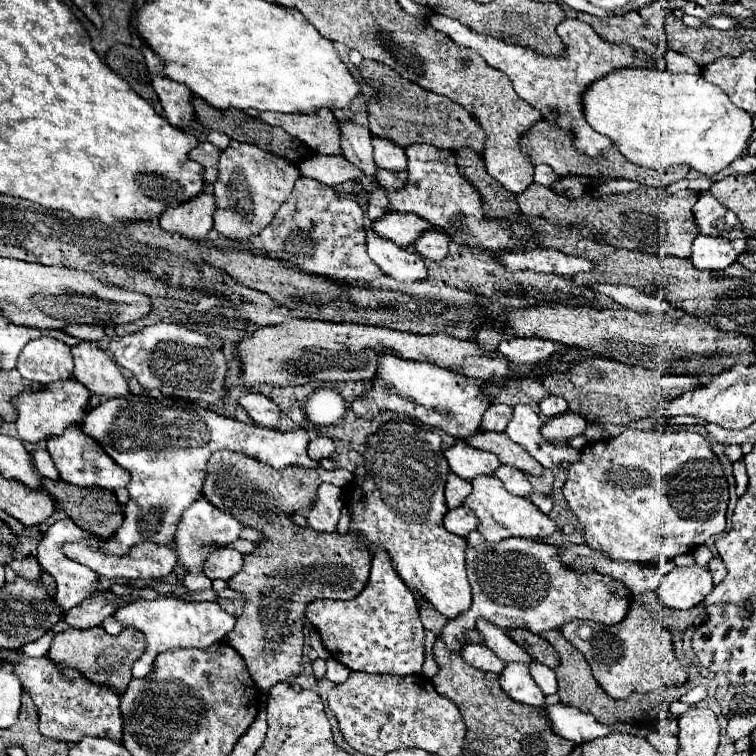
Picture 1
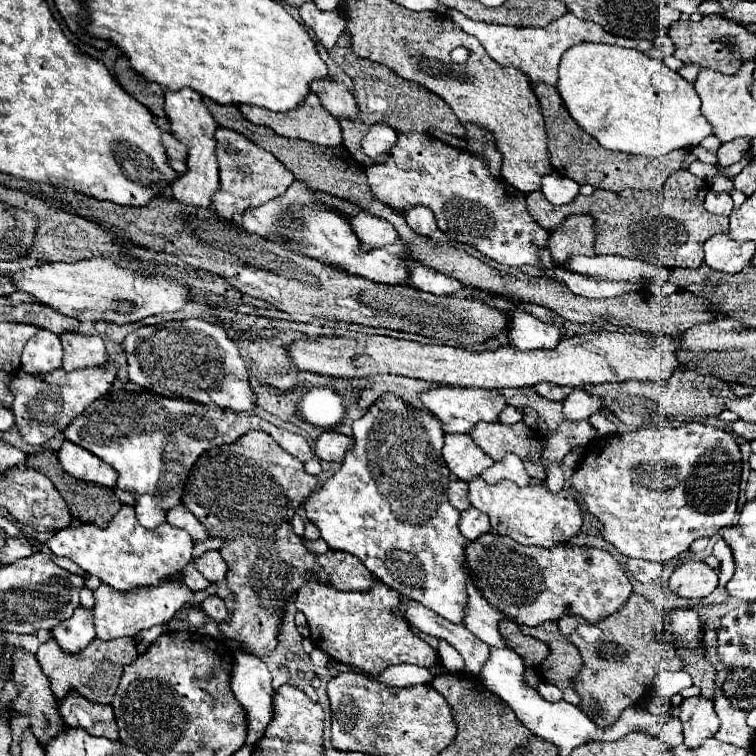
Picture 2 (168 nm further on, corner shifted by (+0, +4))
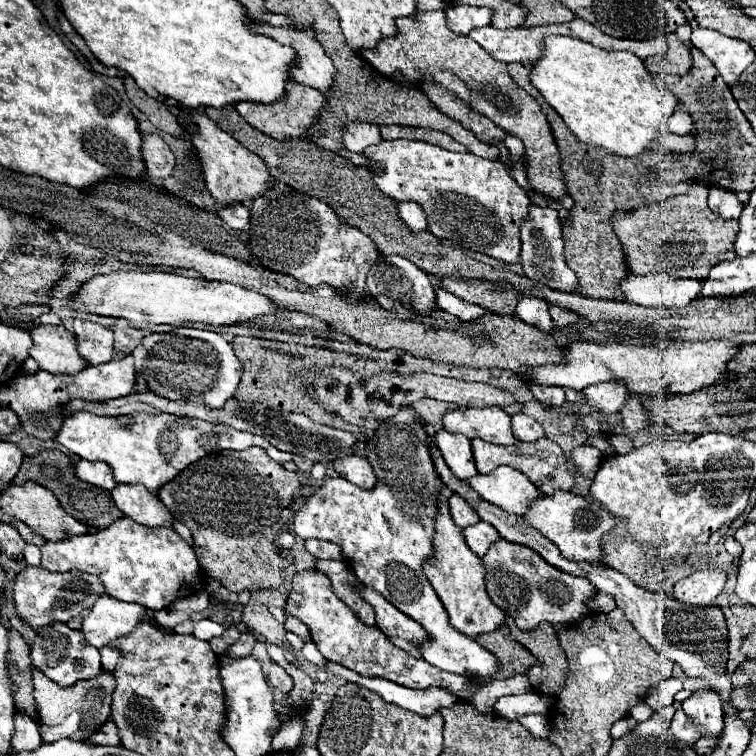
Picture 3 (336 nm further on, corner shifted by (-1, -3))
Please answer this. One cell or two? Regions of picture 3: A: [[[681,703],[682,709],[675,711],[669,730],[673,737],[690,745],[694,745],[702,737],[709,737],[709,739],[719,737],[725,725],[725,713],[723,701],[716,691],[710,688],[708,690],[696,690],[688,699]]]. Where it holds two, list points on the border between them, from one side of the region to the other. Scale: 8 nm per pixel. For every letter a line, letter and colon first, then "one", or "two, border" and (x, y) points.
A: two, border (683, 708), (683, 711), (705, 730), (705, 736)

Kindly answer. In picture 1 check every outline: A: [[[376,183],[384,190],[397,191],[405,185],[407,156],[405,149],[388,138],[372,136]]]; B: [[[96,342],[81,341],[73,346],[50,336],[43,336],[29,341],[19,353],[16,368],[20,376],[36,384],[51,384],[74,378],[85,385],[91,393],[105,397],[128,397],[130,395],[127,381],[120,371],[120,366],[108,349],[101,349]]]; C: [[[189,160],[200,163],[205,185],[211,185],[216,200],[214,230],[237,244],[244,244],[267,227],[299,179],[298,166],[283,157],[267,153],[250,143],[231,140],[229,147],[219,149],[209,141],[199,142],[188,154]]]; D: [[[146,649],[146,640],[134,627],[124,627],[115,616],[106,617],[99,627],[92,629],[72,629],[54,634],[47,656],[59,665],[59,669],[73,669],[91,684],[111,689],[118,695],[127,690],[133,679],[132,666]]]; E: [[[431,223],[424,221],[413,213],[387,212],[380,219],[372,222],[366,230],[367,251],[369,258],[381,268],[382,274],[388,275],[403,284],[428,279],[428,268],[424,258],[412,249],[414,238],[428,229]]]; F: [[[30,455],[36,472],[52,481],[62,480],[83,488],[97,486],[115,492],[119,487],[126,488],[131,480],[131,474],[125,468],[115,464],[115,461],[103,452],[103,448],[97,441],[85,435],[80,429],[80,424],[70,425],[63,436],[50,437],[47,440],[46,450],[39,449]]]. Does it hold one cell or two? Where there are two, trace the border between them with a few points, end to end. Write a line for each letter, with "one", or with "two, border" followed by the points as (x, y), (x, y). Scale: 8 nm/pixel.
A: two, border (376, 166), (393, 170), (405, 170)
B: two, border (70, 346), (71, 359), (73, 361), (72, 377)
C: two, border (221, 149), (216, 164), (216, 177), (210, 184)
D: two, border (99, 626), (112, 635), (119, 634), (124, 627)
E: two, border (367, 228), (383, 239), (390, 240), (399, 246), (411, 248)
F: two, border (46, 449), (54, 464), (60, 479)

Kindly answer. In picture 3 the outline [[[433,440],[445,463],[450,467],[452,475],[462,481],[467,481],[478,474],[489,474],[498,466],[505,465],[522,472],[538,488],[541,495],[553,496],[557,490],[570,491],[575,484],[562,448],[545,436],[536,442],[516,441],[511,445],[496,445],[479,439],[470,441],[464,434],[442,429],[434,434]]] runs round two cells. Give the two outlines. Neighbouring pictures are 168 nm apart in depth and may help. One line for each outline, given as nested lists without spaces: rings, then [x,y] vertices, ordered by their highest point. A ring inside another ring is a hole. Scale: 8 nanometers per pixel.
[[[438,430],[433,436],[436,447],[450,467],[452,475],[457,479],[467,481],[478,475],[472,452],[471,441],[464,434]]]
[[[545,436],[536,442],[516,441],[511,445],[496,445],[485,440],[473,439],[471,446],[478,474],[489,474],[498,466],[510,466],[528,477],[541,495],[545,496],[553,496],[557,490],[570,491],[575,484],[562,448]]]

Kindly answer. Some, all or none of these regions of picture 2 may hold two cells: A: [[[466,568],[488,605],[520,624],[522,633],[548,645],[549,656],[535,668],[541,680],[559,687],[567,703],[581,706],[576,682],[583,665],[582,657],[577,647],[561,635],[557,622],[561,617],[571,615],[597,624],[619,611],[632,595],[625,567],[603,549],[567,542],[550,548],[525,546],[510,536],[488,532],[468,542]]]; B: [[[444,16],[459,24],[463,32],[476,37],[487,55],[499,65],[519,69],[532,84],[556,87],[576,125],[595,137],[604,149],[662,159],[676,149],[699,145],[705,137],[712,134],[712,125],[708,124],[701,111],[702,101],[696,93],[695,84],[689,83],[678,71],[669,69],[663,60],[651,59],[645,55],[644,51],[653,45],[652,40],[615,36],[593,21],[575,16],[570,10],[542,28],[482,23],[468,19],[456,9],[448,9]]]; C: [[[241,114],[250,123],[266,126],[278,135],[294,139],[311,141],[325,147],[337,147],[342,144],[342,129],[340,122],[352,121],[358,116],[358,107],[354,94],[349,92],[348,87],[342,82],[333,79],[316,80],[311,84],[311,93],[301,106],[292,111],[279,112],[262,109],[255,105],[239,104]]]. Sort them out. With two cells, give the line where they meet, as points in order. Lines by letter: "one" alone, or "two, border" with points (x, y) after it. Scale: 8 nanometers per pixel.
A: two, border (556, 622), (546, 620), (536, 626), (520, 626)
B: two, border (643, 52), (635, 48), (604, 42), (573, 44), (560, 57), (556, 87)
C: two, border (311, 92), (316, 94), (322, 106), (339, 122)

